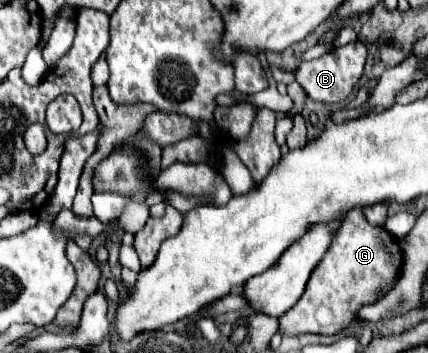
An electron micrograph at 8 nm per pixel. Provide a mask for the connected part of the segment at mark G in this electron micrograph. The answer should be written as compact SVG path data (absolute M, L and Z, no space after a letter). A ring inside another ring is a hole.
M351 209L343 221L343 227L337 231L331 249L311 273L303 297L279 319L279 331L285 335L333 335L347 329L355 317L355 311L367 303L373 303L379 289L393 285L393 281L399 277L403 263L399 251L399 243L391 233L387 233L383 227L369 225L361 209Z

